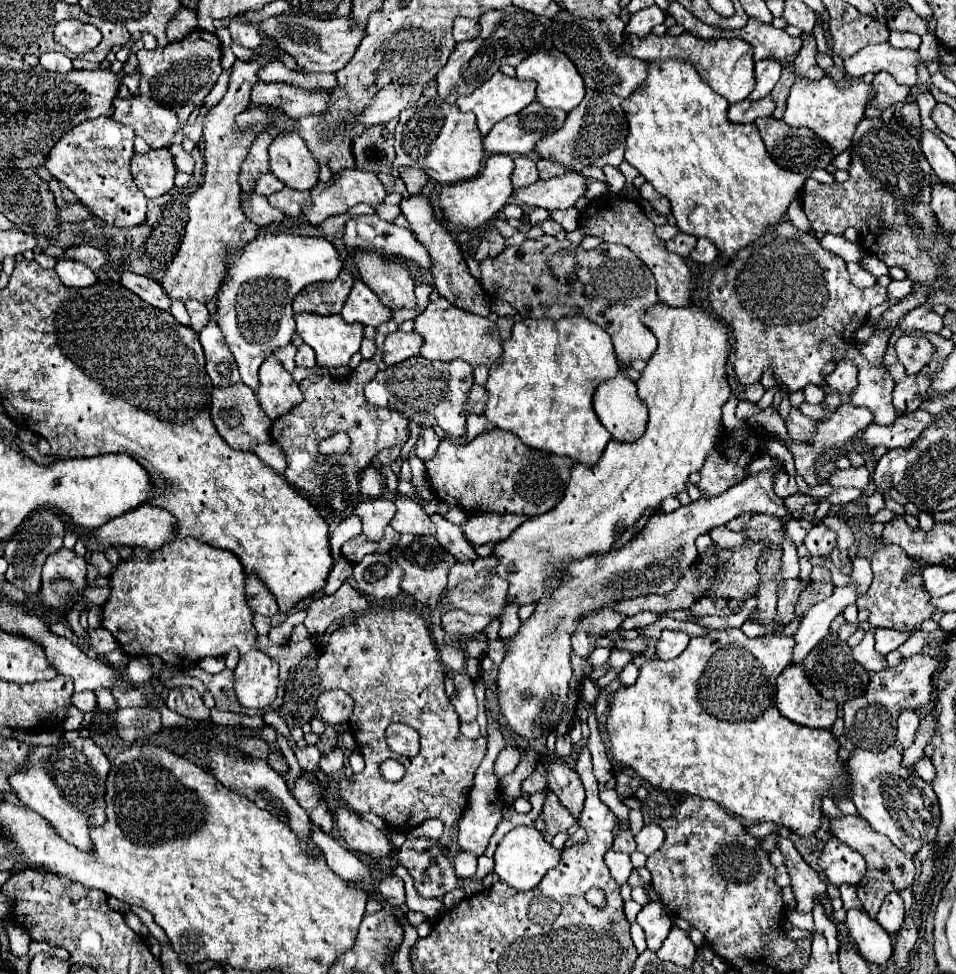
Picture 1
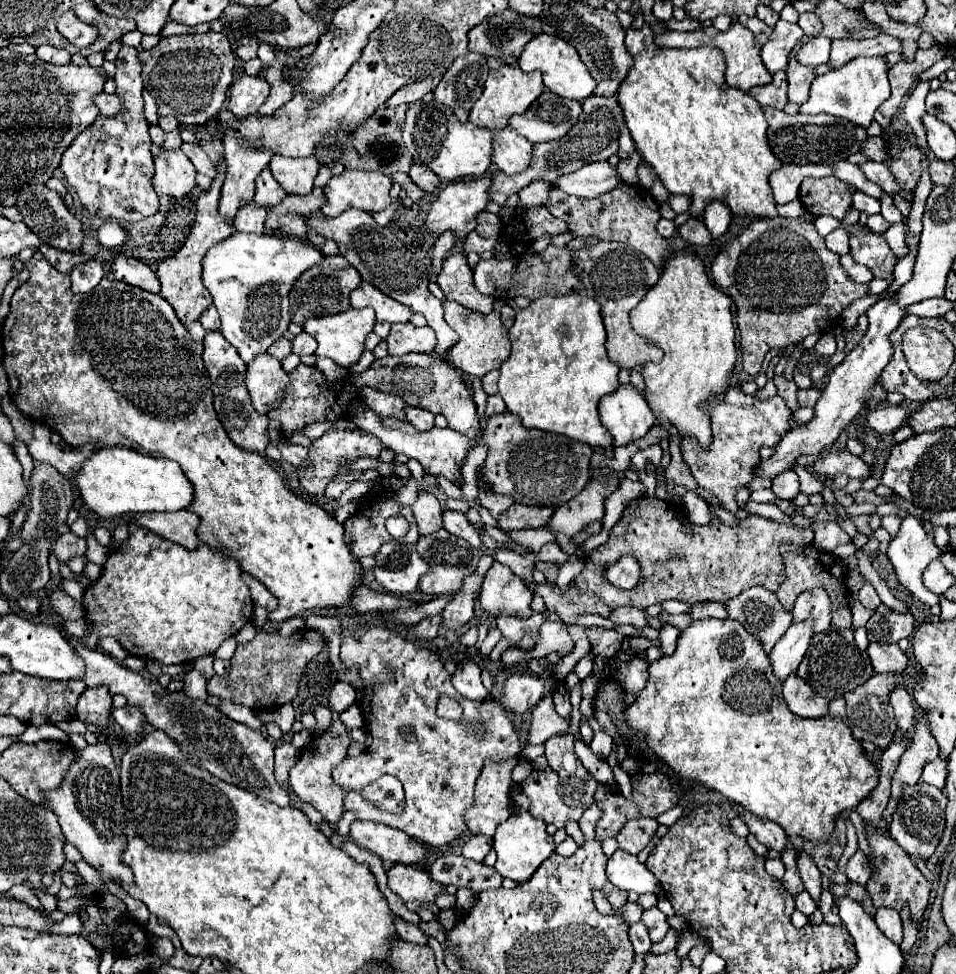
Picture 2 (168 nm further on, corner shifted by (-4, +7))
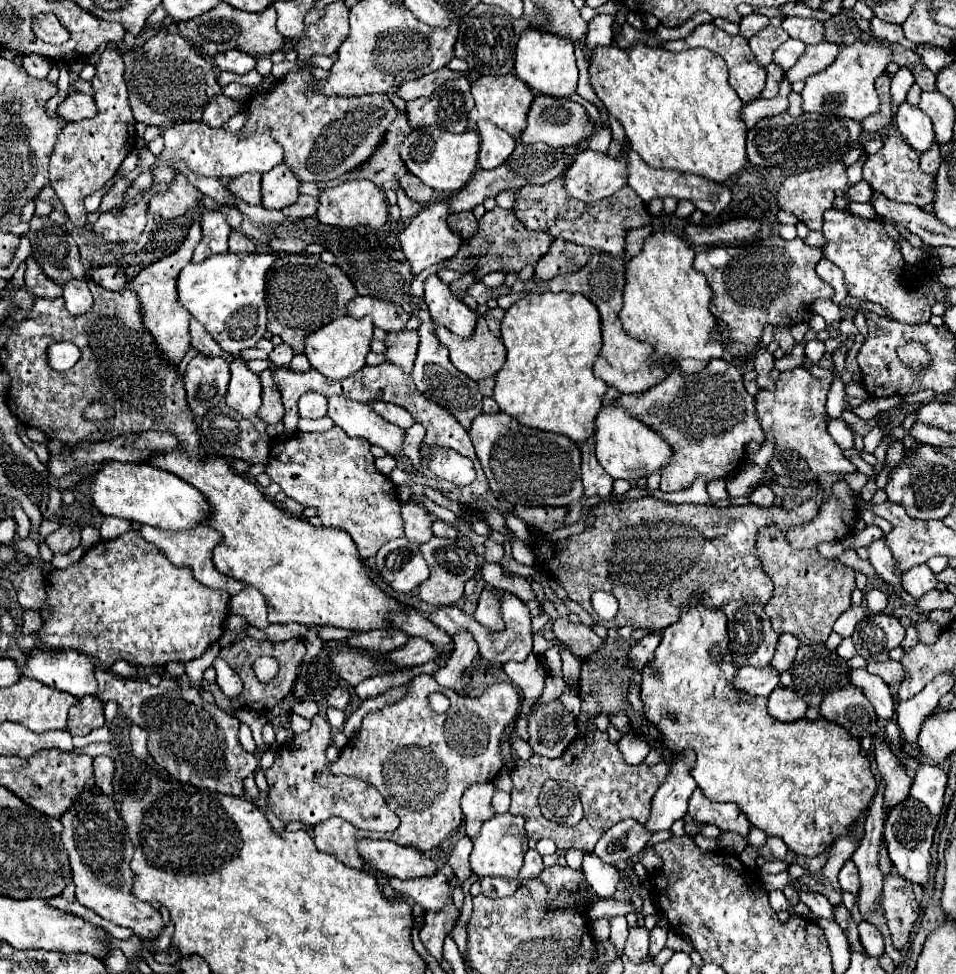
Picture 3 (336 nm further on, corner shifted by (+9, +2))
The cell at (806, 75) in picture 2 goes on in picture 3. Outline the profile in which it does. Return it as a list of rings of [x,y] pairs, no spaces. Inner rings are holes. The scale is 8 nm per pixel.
[[[783,81],[775,99],[755,99],[755,101],[747,103],[741,109],[741,121],[745,123],[745,127],[751,129],[759,119],[769,117],[769,115],[779,115],[779,113],[787,111],[787,107],[789,107],[789,101],[787,101],[789,91],[791,91],[789,83]]]

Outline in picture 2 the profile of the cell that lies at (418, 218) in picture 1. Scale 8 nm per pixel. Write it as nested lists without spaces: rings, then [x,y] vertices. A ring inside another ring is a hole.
[[[452,254],[444,260],[442,272],[438,276],[438,286],[444,290],[448,300],[454,300],[470,310],[478,310],[482,314],[492,312],[494,298],[480,294],[472,280],[472,270],[466,262],[464,254]]]

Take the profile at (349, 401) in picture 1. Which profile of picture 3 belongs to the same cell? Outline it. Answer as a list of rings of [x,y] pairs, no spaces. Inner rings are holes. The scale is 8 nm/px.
[[[271,365],[269,369],[259,373],[261,387],[263,387],[263,405],[261,405],[257,415],[265,423],[279,423],[285,415],[285,407],[281,405],[281,393],[279,393],[279,389],[277,389],[273,377],[271,377],[273,371],[275,371],[275,365]]]

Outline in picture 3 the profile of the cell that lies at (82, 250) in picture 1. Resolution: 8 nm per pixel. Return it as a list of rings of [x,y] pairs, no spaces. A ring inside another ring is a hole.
[[[29,257],[27,259],[27,271],[25,271],[25,289],[33,293],[35,297],[45,297],[45,299],[55,299],[63,295],[63,287],[51,281],[41,267]]]

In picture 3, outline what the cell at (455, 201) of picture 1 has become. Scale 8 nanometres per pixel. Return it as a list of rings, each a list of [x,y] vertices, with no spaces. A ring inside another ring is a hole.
[[[433,201],[417,217],[413,217],[411,223],[401,231],[399,243],[401,243],[401,249],[405,253],[405,259],[411,265],[411,273],[417,275],[417,273],[421,273],[423,269],[427,269],[427,267],[431,267],[435,263],[451,259],[459,251],[461,237],[455,235],[447,227],[447,217],[449,217],[447,203],[445,201]]]

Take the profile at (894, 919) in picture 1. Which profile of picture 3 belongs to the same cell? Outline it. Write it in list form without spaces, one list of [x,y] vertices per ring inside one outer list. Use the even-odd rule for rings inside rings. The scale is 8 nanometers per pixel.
[[[861,921],[857,929],[859,929],[861,945],[865,947],[865,951],[867,951],[871,957],[881,957],[881,955],[883,955],[881,933],[877,933],[877,929],[873,929],[873,925],[869,925],[867,921]]]

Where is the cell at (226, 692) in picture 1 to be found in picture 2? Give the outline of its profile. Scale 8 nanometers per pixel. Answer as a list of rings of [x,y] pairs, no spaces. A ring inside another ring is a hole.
[[[256,606],[252,618],[256,626],[254,640],[250,640],[248,644],[238,644],[230,660],[232,668],[226,676],[212,676],[208,680],[208,694],[216,696],[220,702],[242,704],[252,710],[268,710],[292,702],[298,692],[298,682],[304,666],[324,648],[324,636],[316,630],[308,630],[306,638],[282,638],[280,634],[270,636],[262,630],[262,626],[268,622],[268,612],[260,610],[262,608]]]

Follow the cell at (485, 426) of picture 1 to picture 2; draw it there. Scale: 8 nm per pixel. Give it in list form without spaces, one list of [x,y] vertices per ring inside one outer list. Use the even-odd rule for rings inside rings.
[[[496,394],[496,396],[488,396],[488,404],[486,404],[486,410],[484,410],[484,416],[490,418],[494,414],[500,414],[500,412],[506,412],[506,406],[504,406],[504,400]]]

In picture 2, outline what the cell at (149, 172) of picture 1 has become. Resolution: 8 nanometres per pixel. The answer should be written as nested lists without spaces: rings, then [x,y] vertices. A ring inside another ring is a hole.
[[[160,148],[160,152],[154,156],[152,184],[158,196],[162,194],[174,198],[186,196],[196,186],[194,176],[196,170],[182,150]]]

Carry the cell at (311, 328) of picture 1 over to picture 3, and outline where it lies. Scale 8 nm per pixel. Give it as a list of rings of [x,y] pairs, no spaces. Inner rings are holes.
[[[349,315],[339,317],[325,327],[317,329],[305,339],[305,355],[311,361],[313,369],[323,373],[329,379],[345,379],[365,367],[365,357],[371,351],[371,341],[373,341],[373,321],[371,317],[363,319],[353,319]]]

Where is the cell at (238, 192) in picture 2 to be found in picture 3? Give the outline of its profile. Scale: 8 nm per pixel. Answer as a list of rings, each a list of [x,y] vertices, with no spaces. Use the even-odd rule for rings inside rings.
[[[207,211],[201,219],[201,231],[203,239],[195,247],[193,263],[201,263],[211,255],[225,253],[227,251],[227,239],[231,235],[231,227],[221,211]]]

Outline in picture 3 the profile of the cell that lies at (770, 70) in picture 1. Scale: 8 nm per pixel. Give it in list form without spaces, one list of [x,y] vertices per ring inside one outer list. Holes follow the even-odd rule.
[[[767,25],[763,31],[759,31],[755,37],[749,39],[749,45],[751,45],[751,51],[755,53],[757,61],[767,67],[771,61],[773,61],[773,51],[785,43],[789,39],[789,35],[781,29],[781,27],[773,27],[773,25]]]

